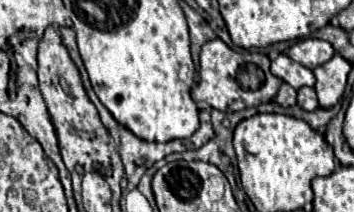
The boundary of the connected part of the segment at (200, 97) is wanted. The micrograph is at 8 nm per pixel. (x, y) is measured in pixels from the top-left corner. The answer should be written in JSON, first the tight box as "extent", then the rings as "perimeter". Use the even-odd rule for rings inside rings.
{"extent":[192,39,282,113],"perimeter":[[[212,39],[212,41],[206,41],[202,45],[202,51],[200,51],[200,81],[192,87],[192,99],[194,101],[204,101],[208,103],[210,107],[218,109],[218,111],[224,111],[224,113],[232,113],[232,111],[240,111],[244,107],[256,107],[260,103],[266,103],[270,99],[276,97],[278,89],[280,89],[282,81],[270,73],[270,59],[262,53],[252,53],[252,51],[244,51],[244,53],[238,53],[234,49],[230,49],[222,39]],[[242,63],[254,63],[258,65],[266,79],[264,79],[264,85],[256,91],[244,91],[238,81],[236,81],[236,71]]]}

